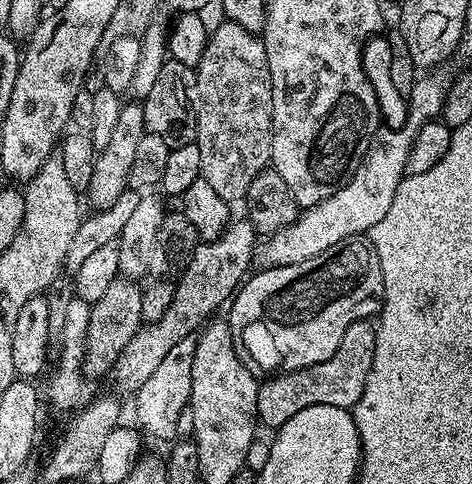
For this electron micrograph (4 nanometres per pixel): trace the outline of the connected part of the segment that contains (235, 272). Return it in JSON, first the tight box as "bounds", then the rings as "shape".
{"bounds":[110,220,257,391],"shape":[[[232,220],[221,236],[215,241],[204,241],[196,244],[191,251],[191,256],[187,258],[178,274],[179,281],[174,282],[175,294],[169,307],[156,321],[144,324],[129,339],[129,345],[117,359],[110,371],[110,376],[115,377],[115,385],[119,389],[134,391],[157,371],[157,366],[161,364],[161,359],[169,355],[169,351],[176,343],[181,343],[181,339],[198,334],[202,330],[205,322],[217,309],[232,300],[233,294],[243,284],[253,265],[253,254],[257,249],[257,234],[255,226],[250,220]]]}

